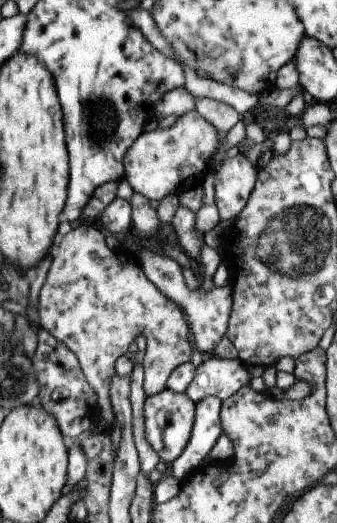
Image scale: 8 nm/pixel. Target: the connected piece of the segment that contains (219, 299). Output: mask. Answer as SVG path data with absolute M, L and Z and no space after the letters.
M137 250L139 253L139 265L146 277L152 282L152 286L158 289L170 302L174 302L187 316L188 330L195 348L202 355L214 350L214 346L225 336L228 316L232 305L232 292L228 285L213 287L210 292L204 294L201 289L190 289L183 282L180 266L171 258L149 251Z

